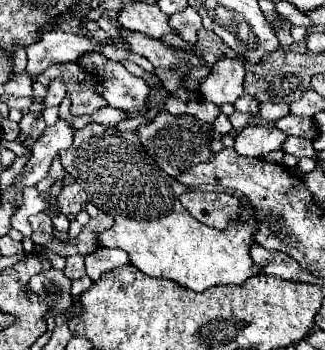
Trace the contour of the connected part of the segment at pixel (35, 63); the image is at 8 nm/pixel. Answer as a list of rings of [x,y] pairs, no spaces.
[[[50,30],[44,32],[42,38],[26,48],[28,54],[28,66],[26,72],[30,76],[42,74],[48,66],[60,64],[60,62],[75,62],[82,54],[88,52],[100,52],[100,44],[116,44],[110,40],[96,40],[96,38],[84,38],[82,34],[68,34],[64,30]]]

